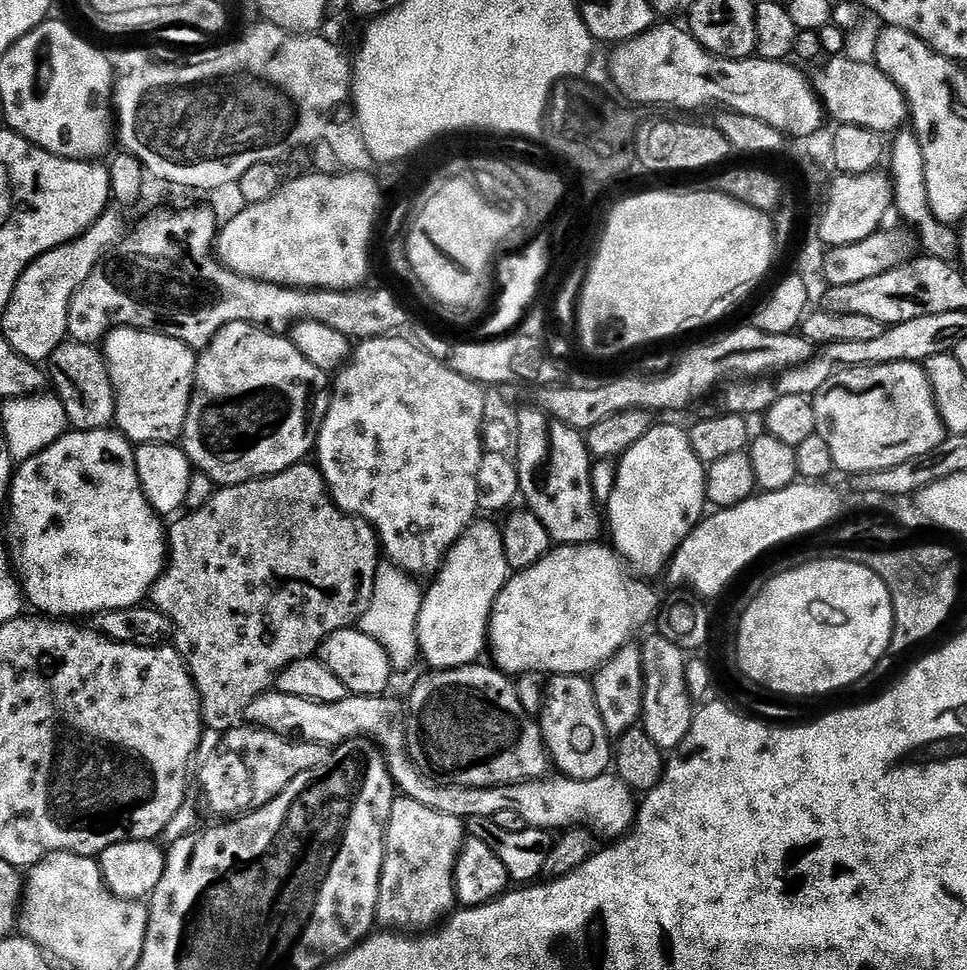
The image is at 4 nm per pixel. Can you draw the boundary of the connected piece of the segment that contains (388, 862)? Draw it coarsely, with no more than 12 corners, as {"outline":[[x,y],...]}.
{"outline":[[396,799],[376,907],[385,929],[453,911],[465,821]]}

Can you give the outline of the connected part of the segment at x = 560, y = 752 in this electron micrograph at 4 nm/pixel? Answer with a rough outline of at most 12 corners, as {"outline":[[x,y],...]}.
{"outline":[[587,675],[552,676],[538,719],[567,779],[613,767]]}

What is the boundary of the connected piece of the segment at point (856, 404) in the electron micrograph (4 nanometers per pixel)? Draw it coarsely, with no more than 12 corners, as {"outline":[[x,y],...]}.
{"outline":[[916,362],[811,397],[839,471],[918,458],[946,429]]}

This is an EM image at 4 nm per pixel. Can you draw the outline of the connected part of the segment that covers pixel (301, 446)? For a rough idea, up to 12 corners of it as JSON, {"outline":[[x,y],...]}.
{"outline":[[226,324],[199,353],[182,447],[213,485],[316,447],[330,376]]}

